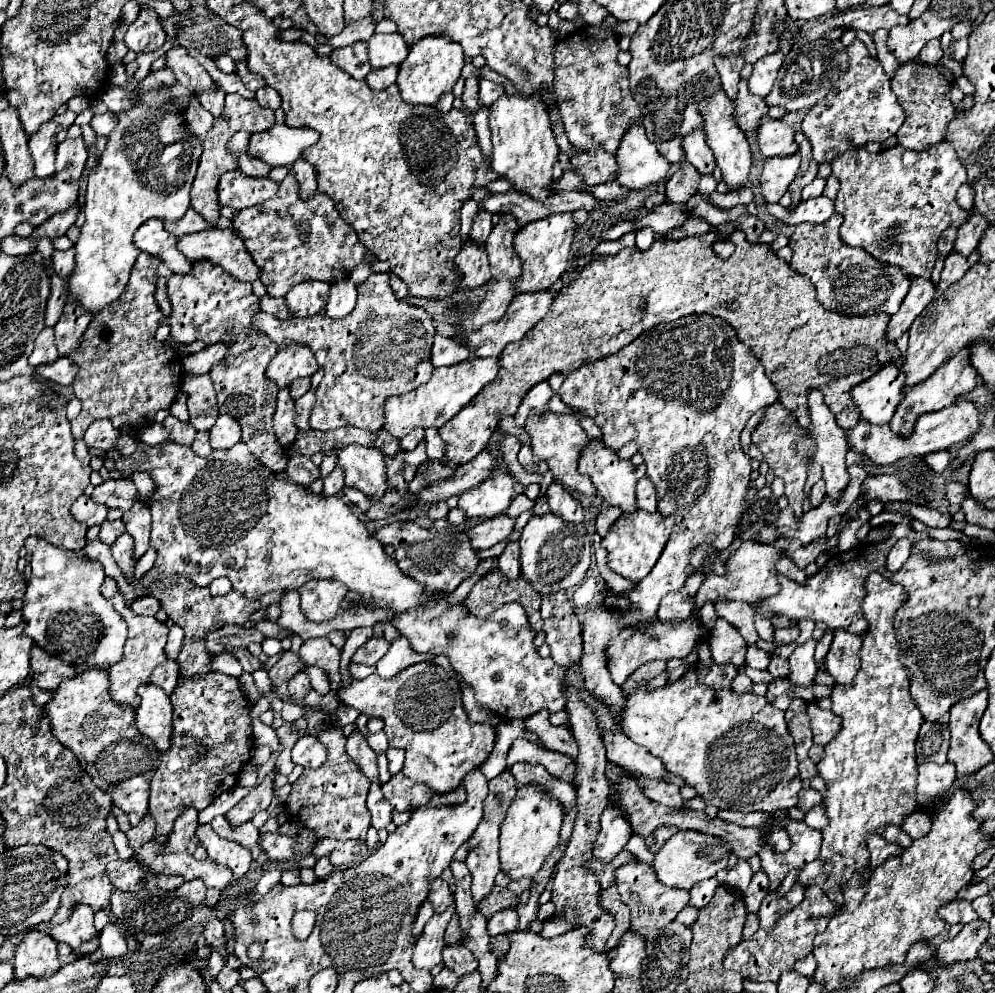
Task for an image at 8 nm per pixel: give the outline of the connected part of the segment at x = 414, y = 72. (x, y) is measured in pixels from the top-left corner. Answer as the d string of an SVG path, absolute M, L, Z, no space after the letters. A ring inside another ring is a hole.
M423 37L419 43L409 47L407 59L399 65L399 93L403 101L411 105L437 105L443 93L451 91L453 85L461 77L461 69L465 65L465 55L459 43L447 37Z

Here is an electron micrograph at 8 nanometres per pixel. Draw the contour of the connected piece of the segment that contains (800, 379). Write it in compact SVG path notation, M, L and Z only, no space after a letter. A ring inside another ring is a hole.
M709 231L699 237L687 237L681 241L657 239L647 251L631 247L631 249L621 249L617 255L597 255L579 273L577 279L573 279L567 287L561 289L547 317L543 317L541 323L529 329L521 341L511 343L503 349L503 353L499 355L501 369L495 381L491 381L491 385L485 385L471 399L471 405L465 405L451 421L447 421L439 429L439 437L445 441L445 457L441 463L461 465L465 461L471 461L481 449L487 447L489 437L497 429L499 417L515 415L525 393L535 383L549 379L551 373L555 371L565 373L577 369L585 361L597 361L609 353L617 353L623 345L631 343L643 331L659 323L669 323L679 317L695 313L717 315L737 331L739 341L749 345L755 357L761 359L767 377L773 381L773 385L779 391L779 401L787 411L795 413L801 427L809 425L809 415L807 415L809 389L819 389L825 395L825 403L835 413L835 421L841 429L855 427L859 423L859 411L855 411L855 405L849 397L849 389L875 375L877 369L881 369L887 361L897 361L901 355L897 345L885 339L889 315L879 313L873 317L849 317L835 311L827 311L819 305L819 301L811 299L815 297L811 281L795 273L783 259L779 259L769 249L769 245L747 243L743 231L735 231L727 239L735 243L735 253L729 259L721 259L713 249L713 245L721 241L721 235L717 231Z

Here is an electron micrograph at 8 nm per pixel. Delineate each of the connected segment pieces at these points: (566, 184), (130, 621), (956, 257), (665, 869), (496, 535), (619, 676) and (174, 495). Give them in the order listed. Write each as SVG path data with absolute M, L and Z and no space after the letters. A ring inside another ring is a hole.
M565 169L563 177L559 181L551 183L551 189L563 189L563 191L575 191L581 189L581 185L585 185L583 177L579 177L579 173L575 173L575 169Z
M115 595L113 599L113 607L115 611L125 619L127 627L129 627L129 639L125 643L125 655L119 663L115 663L109 669L109 681L111 681L111 699L117 705L129 705L133 709L139 707L139 695L137 695L137 687L149 681L149 675L153 673L153 669L157 665L161 665L167 655L165 655L165 643L167 643L167 625L157 621L155 617L143 617L143 615L135 615L133 611L129 611L125 607L125 601Z
M949 253L941 271L941 281L937 285L937 293L943 293L951 283L955 283L957 279L961 279L965 275L965 271L975 265L979 261L979 253L971 253L969 257L963 257L961 253Z
M677 831L655 855L653 869L663 885L677 887L677 889L691 889L693 883L711 879L719 869L727 867L729 853L731 853L731 847L715 835L705 835L699 831Z
M497 515L491 519L485 519L481 523L477 523L475 527L467 529L467 535L471 539L473 549L489 549L499 541L505 541L509 537L509 533L513 531L515 519L507 517L507 515Z
M691 615L685 621L647 621L647 623L637 623L631 627L625 627L607 647L607 665L611 671L611 677L617 685L623 685L627 681L627 677L643 663L647 661L655 661L655 659L673 659L673 657L687 657L693 651L699 649L699 645L703 641L709 639L711 629L697 617Z
M139 443L139 449L129 455L129 457L123 457L119 459L117 463L117 469L123 471L125 475L129 475L133 469L139 469L139 471L147 471L153 481L155 481L155 493L151 495L149 499L149 509L153 513L153 531L151 531L151 545L155 547L157 551L157 561L155 561L155 567L151 571L145 573L145 585L153 579L161 579L161 577L175 577L175 575L183 575L187 579L191 579L195 585L199 587L207 587L215 577L227 577L231 583L233 583L233 589L247 595L249 599L255 599L257 595L263 595L267 591L287 591L287 589L299 589L303 583L307 583L309 579L331 579L331 581L339 581L343 583L349 591L355 591L361 595L361 601L367 603L369 609L393 609L393 617L389 619L393 623L393 627L397 627L399 635L401 637L407 637L411 641L411 647L415 649L415 653L431 653L431 655L445 655L449 657L451 661L451 667L467 681L469 687L475 689L475 699L479 701L479 705L487 705L491 711L495 711L497 715L505 717L505 719L523 719L523 717L529 717L541 709L547 709L549 713L559 713L565 709L567 705L567 691L565 691L565 675L567 671L559 665L553 663L551 657L541 657L535 649L535 637L533 637L533 629L527 621L527 613L525 609L519 605L519 603L507 603L499 609L495 609L489 617L485 619L479 619L475 617L471 611L465 609L463 603L457 603L457 605L449 605L447 603L447 595L445 593L437 593L437 595L425 595L425 589L423 585L419 585L415 579L407 577L399 567L397 567L397 561L393 557L389 557L385 551L383 551L383 545L379 545L379 541L375 541L375 537L371 533L367 533L367 527L365 523L351 511L351 507L339 497L321 497L321 495L315 495L311 493L307 487L301 487L301 485L295 485L291 481L285 481L283 475L277 475L273 473L271 469L267 469L263 463L259 461L253 461L253 455L247 451L247 445L245 443L237 443L233 445L231 449L225 449L225 451L213 451L209 457L199 457L193 453L191 447L185 447L185 445L177 445L177 443L159 443L155 447L149 447L149 445L143 445Z

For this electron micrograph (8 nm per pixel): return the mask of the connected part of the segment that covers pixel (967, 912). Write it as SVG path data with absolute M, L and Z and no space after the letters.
M953 899L945 905L939 907L939 917L943 921L947 921L949 925L953 923L971 923L975 921L979 915L975 913L975 909L971 907L971 901L963 901L963 899Z

